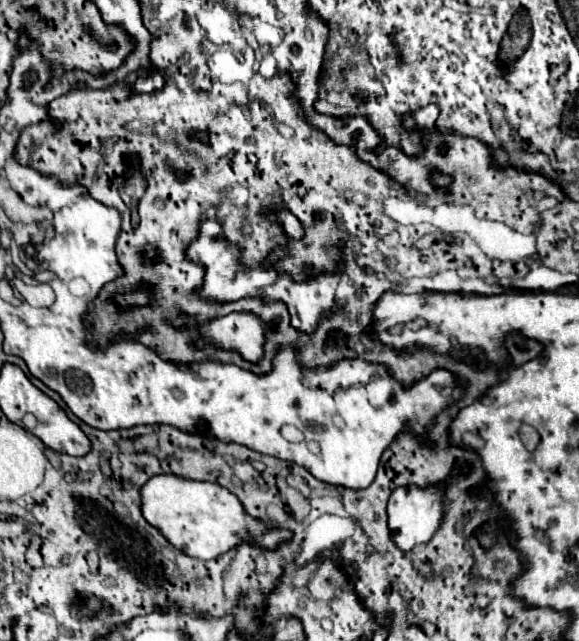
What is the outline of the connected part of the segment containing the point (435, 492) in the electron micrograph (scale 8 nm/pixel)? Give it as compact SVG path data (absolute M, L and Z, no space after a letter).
M438 482L438 484L428 484L424 488L398 487L392 492L387 504L388 526L391 538L394 538L400 550L412 550L418 544L426 544L436 534L448 510L446 488L448 488L446 482Z

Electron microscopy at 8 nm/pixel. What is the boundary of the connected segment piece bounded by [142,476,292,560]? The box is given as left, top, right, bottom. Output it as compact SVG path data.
M154 476L142 488L142 514L178 550L202 560L216 558L242 540L250 540L260 548L276 548L278 542L292 536L288 530L266 530L262 522L244 514L240 500L232 492L210 482Z

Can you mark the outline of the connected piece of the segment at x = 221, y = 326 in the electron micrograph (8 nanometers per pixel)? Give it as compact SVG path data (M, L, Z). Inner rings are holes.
M228 314L202 328L202 342L214 342L228 350L238 350L246 360L258 362L264 344L264 326L252 314Z

